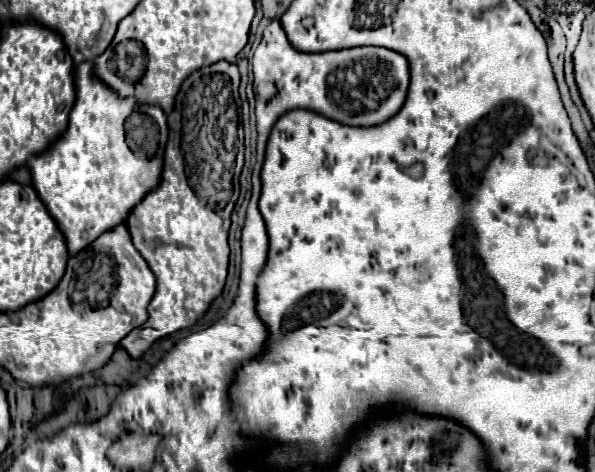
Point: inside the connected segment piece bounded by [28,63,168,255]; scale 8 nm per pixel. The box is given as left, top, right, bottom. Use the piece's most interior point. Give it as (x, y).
(90, 180)

